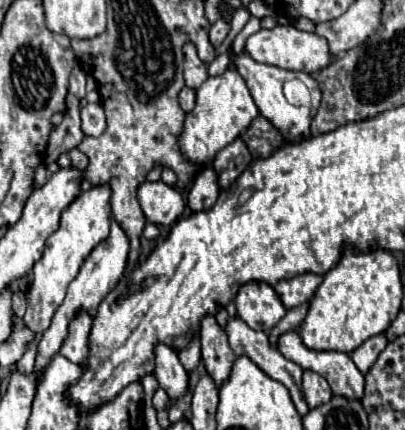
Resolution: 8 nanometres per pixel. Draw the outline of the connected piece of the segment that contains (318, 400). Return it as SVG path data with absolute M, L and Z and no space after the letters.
M305 371L303 373L303 393L305 393L305 401L309 405L309 409L315 409L327 401L331 401L331 391L329 391L329 383L313 371Z

